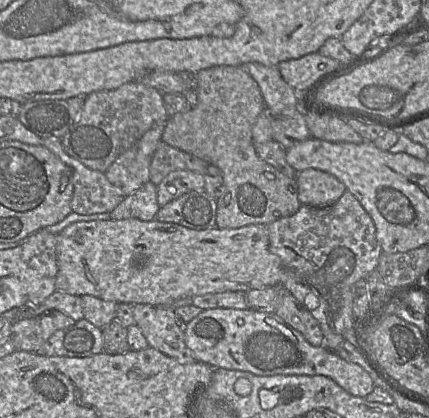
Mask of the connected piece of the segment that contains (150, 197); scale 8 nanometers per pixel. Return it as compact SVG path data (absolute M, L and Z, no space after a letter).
M148 181L135 192L126 195L111 212L113 220L137 218L142 221L156 220L159 210L157 186Z

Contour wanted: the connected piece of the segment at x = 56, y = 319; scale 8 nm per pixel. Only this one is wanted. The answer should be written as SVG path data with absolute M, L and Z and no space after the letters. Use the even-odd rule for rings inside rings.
M49 310L12 325L10 340L18 351L37 351L57 330L74 324L73 318L58 310Z

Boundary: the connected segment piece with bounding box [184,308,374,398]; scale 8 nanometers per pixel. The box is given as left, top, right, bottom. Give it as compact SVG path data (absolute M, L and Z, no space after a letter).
M230 308L202 310L186 323L184 340L198 362L214 369L241 370L257 376L323 375L347 393L362 398L374 389L371 376L362 367L345 361L325 347L312 346L275 313Z

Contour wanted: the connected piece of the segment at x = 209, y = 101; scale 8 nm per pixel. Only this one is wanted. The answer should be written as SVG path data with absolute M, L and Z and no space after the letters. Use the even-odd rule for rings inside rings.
M213 66L196 73L199 93L195 106L168 117L162 142L198 157L222 171L222 191L216 199L216 227L236 229L250 224L268 225L280 218L294 215L301 203L296 178L289 178L264 162L255 150L252 128L258 116L266 111L263 96L256 81L242 66Z

